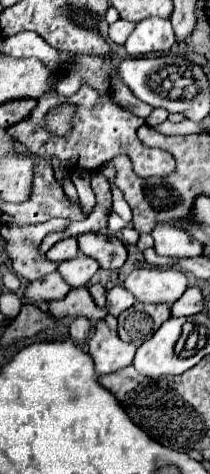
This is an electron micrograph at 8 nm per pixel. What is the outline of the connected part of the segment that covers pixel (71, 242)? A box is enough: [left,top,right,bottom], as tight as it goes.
[46,238,78,262]

